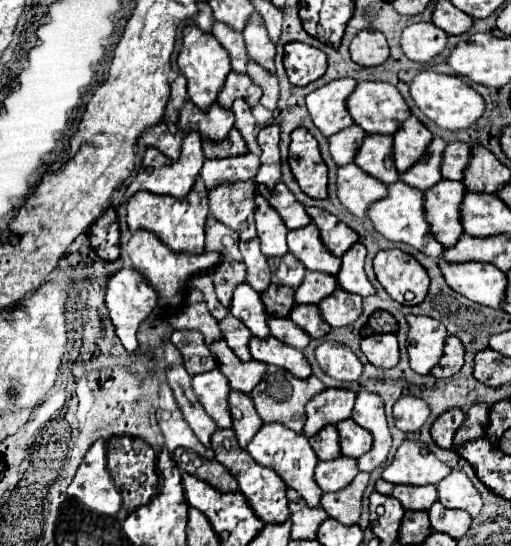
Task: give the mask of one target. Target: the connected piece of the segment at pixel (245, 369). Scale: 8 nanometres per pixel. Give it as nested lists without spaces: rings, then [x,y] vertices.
[[[218,340],[216,344],[212,344],[210,352],[212,352],[220,372],[228,378],[228,384],[232,390],[250,394],[252,388],[262,380],[262,376],[266,372],[264,362],[256,362],[256,360],[242,362],[242,360],[238,360],[224,340]]]

